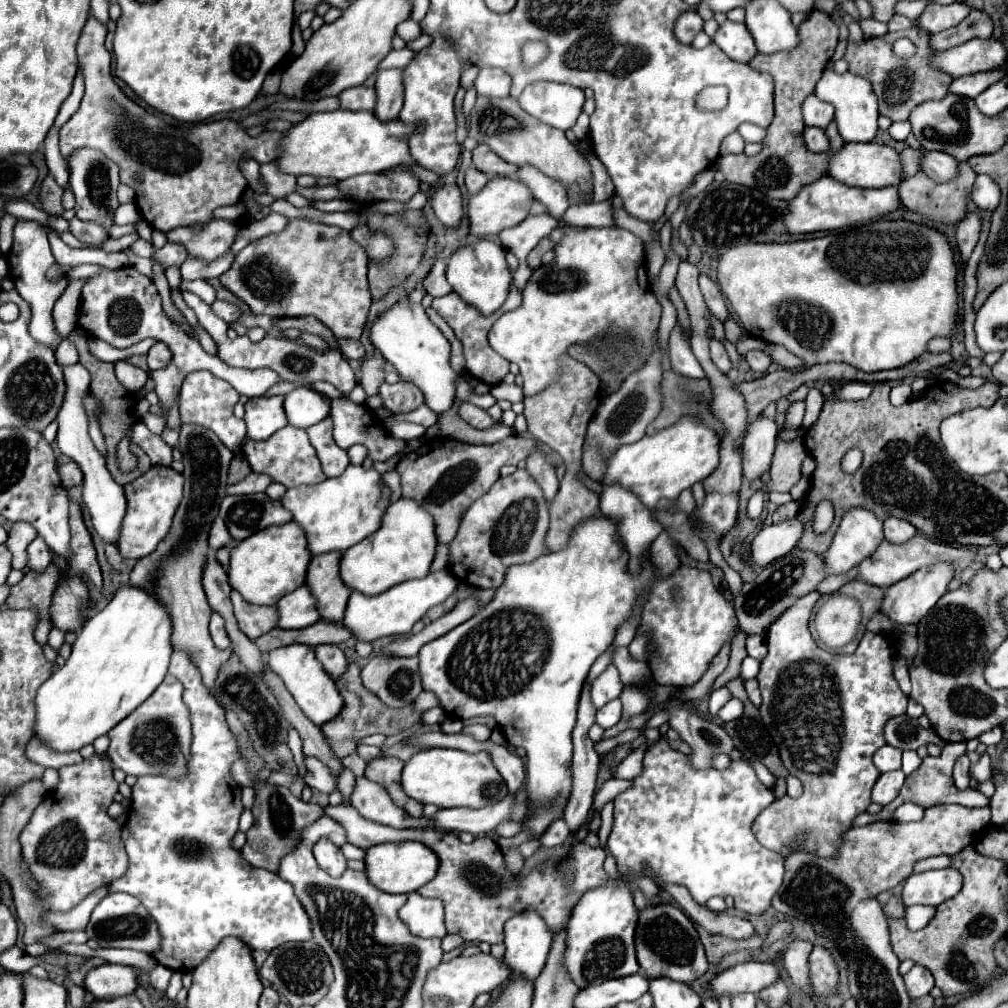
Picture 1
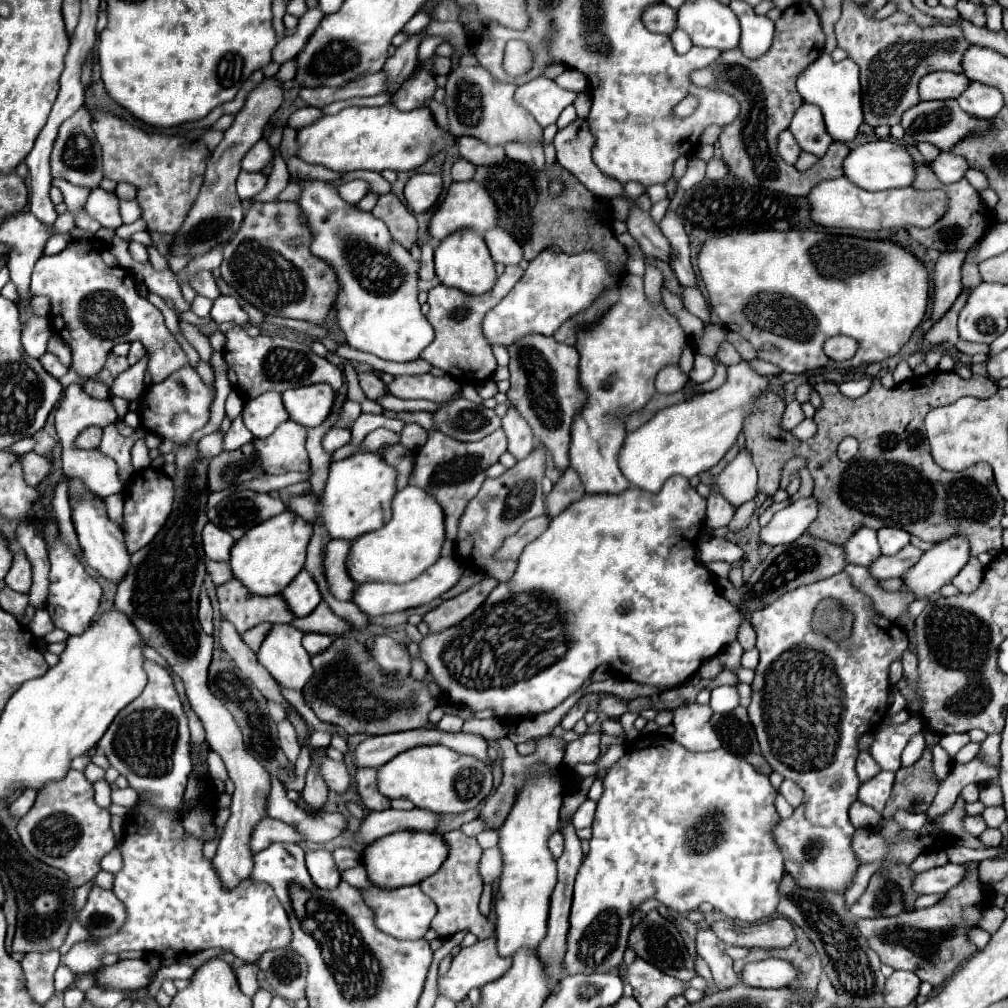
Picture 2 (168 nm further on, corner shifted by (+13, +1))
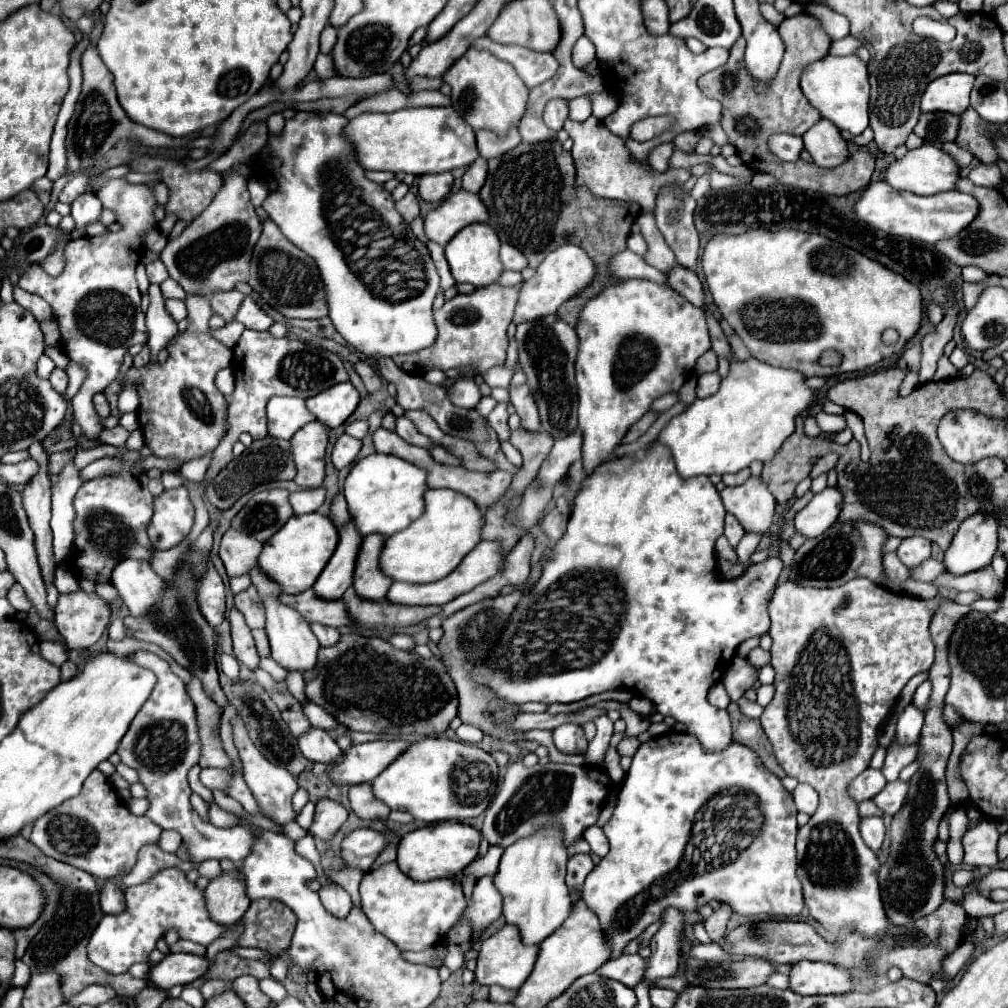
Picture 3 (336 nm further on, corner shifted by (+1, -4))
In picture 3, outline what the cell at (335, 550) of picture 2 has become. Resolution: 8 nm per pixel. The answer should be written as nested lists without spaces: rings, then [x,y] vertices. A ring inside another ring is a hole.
[[[368,535],[362,539],[362,547],[358,549],[352,587],[356,589],[356,595],[362,599],[382,601],[388,587],[392,585],[392,579],[386,577],[378,567],[382,543],[384,543],[382,535]]]

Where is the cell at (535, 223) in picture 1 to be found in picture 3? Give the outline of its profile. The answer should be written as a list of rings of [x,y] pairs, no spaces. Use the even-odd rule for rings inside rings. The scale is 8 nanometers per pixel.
[[[502,243],[500,259],[504,263],[504,269],[510,269],[510,271],[522,271],[522,269],[528,267],[522,251],[518,251],[516,247],[510,247],[510,243]]]

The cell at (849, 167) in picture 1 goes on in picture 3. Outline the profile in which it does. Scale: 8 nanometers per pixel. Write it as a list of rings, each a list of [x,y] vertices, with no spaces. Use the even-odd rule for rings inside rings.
[[[924,143],[922,147],[910,149],[904,157],[894,159],[886,167],[882,167],[878,177],[880,177],[880,181],[888,183],[890,187],[894,187],[898,191],[910,191],[916,195],[934,195],[934,193],[954,189],[954,183],[958,181],[958,167],[956,167],[954,159],[950,155],[946,155],[942,149],[938,149],[930,143]]]

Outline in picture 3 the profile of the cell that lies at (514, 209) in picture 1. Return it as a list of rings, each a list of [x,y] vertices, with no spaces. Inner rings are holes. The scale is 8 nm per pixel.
[[[460,189],[426,215],[424,231],[430,241],[446,245],[462,227],[486,221],[486,207],[482,207],[482,199],[478,199],[476,193]]]

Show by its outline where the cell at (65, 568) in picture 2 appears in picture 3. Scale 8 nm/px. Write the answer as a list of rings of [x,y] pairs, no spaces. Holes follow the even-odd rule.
[[[82,589],[62,593],[54,609],[54,623],[66,641],[68,649],[92,647],[108,629],[110,605],[96,593]]]

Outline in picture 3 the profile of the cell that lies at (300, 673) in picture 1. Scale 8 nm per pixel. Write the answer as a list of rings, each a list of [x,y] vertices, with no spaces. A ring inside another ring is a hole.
[[[258,567],[250,569],[250,577],[252,583],[258,587],[264,605],[266,605],[266,633],[270,639],[270,647],[272,647],[272,659],[282,665],[286,671],[298,671],[298,673],[306,673],[312,671],[316,667],[316,657],[318,657],[318,639],[314,639],[314,633],[310,629],[310,625],[298,615],[298,611],[294,611],[288,605],[282,605],[276,597],[280,595],[280,587],[276,583],[272,583]]]

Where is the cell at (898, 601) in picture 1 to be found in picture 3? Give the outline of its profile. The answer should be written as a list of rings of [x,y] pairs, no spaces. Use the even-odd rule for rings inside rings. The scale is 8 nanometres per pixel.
[[[986,515],[968,517],[956,531],[952,545],[944,553],[944,567],[950,575],[966,575],[990,565],[996,545],[998,531],[996,519]]]

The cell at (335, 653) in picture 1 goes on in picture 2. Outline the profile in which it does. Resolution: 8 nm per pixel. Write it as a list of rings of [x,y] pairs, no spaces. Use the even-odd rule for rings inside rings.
[[[306,632],[304,634],[304,640],[302,640],[302,646],[308,650],[310,656],[326,650],[326,646],[332,644],[332,636],[328,634],[314,634],[314,632]]]

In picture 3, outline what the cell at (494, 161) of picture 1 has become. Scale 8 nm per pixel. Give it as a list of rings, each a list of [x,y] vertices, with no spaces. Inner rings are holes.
[[[516,127],[510,129],[510,133],[500,139],[498,135],[494,135],[492,131],[478,131],[476,133],[476,145],[478,145],[478,153],[484,159],[492,159],[498,155],[504,155],[506,151],[514,149],[520,143],[520,133]]]

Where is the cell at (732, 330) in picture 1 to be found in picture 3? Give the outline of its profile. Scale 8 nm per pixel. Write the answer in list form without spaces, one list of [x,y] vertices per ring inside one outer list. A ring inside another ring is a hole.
[[[676,265],[668,273],[668,281],[670,281],[670,287],[676,289],[682,297],[686,297],[692,305],[696,305],[696,307],[704,307],[706,305],[704,287],[702,287],[702,283],[700,283],[700,279],[698,279],[698,275],[694,271]]]

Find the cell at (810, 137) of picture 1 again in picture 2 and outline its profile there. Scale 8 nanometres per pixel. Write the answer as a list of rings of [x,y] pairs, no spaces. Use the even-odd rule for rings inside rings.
[[[784,130],[780,136],[778,136],[778,152],[782,156],[782,160],[794,164],[798,160],[798,154],[800,154],[800,146],[794,142],[794,136],[790,134],[790,130]]]

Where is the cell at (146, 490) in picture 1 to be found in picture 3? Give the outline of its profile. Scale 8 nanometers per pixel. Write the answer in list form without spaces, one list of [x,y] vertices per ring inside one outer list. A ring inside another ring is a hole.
[[[182,485],[178,489],[164,491],[160,497],[154,499],[152,507],[154,507],[154,515],[148,523],[148,537],[154,545],[154,549],[172,549],[178,543],[182,543],[186,539],[186,535],[190,533],[192,523],[194,523],[194,509],[192,509],[192,503],[188,501],[186,487]]]

